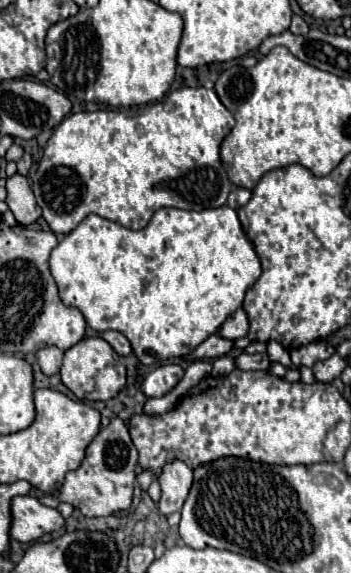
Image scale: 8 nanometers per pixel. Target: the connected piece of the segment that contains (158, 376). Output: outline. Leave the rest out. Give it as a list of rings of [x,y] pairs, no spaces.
[[[163,365],[153,369],[141,383],[141,391],[147,397],[161,397],[165,393],[169,393],[177,381],[181,379],[183,369],[179,365]]]

